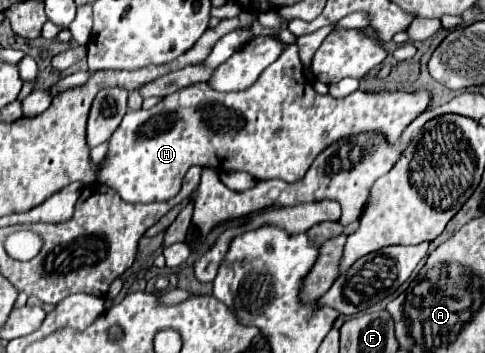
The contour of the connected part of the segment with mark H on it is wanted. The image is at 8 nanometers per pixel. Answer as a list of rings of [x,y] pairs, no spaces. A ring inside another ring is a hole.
[[[286,45],[286,47],[284,47],[284,53],[282,53],[272,65],[268,65],[268,67],[264,69],[264,73],[258,77],[258,81],[256,81],[252,87],[248,87],[246,91],[238,91],[238,93],[218,93],[218,91],[210,89],[206,83],[194,83],[194,85],[190,85],[190,87],[184,89],[184,91],[176,91],[176,93],[164,97],[156,107],[152,107],[152,109],[148,109],[148,111],[144,111],[144,109],[142,109],[142,111],[128,111],[128,113],[124,115],[122,123],[118,125],[118,129],[116,129],[116,131],[112,133],[112,137],[108,139],[108,153],[106,153],[106,159],[104,159],[102,167],[100,167],[100,171],[98,171],[98,183],[112,187],[112,189],[114,189],[118,195],[122,195],[122,199],[126,199],[128,203],[154,203],[154,201],[168,201],[168,199],[172,199],[172,197],[180,191],[182,179],[184,179],[186,171],[188,171],[192,165],[208,167],[208,169],[214,169],[214,171],[218,171],[218,173],[246,171],[246,173],[250,173],[250,175],[252,175],[254,179],[258,179],[258,181],[262,181],[262,179],[284,179],[284,181],[292,183],[292,181],[302,179],[304,173],[308,171],[308,167],[312,165],[312,161],[316,159],[316,155],[322,153],[328,145],[336,143],[338,139],[372,131],[372,133],[380,133],[380,135],[386,139],[388,145],[398,143],[400,133],[404,131],[404,127],[406,127],[416,115],[420,115],[420,113],[426,109],[428,101],[430,101],[430,93],[426,93],[426,91],[422,91],[422,93],[400,93],[400,91],[394,91],[394,93],[386,93],[386,91],[384,91],[384,93],[362,93],[362,91],[354,91],[354,93],[350,93],[348,97],[342,97],[342,99],[334,99],[334,97],[330,97],[330,95],[318,95],[318,93],[312,89],[312,85],[306,83],[306,79],[304,79],[304,75],[302,75],[302,63],[300,63],[300,59],[298,59],[298,47],[296,47],[296,45]]]

